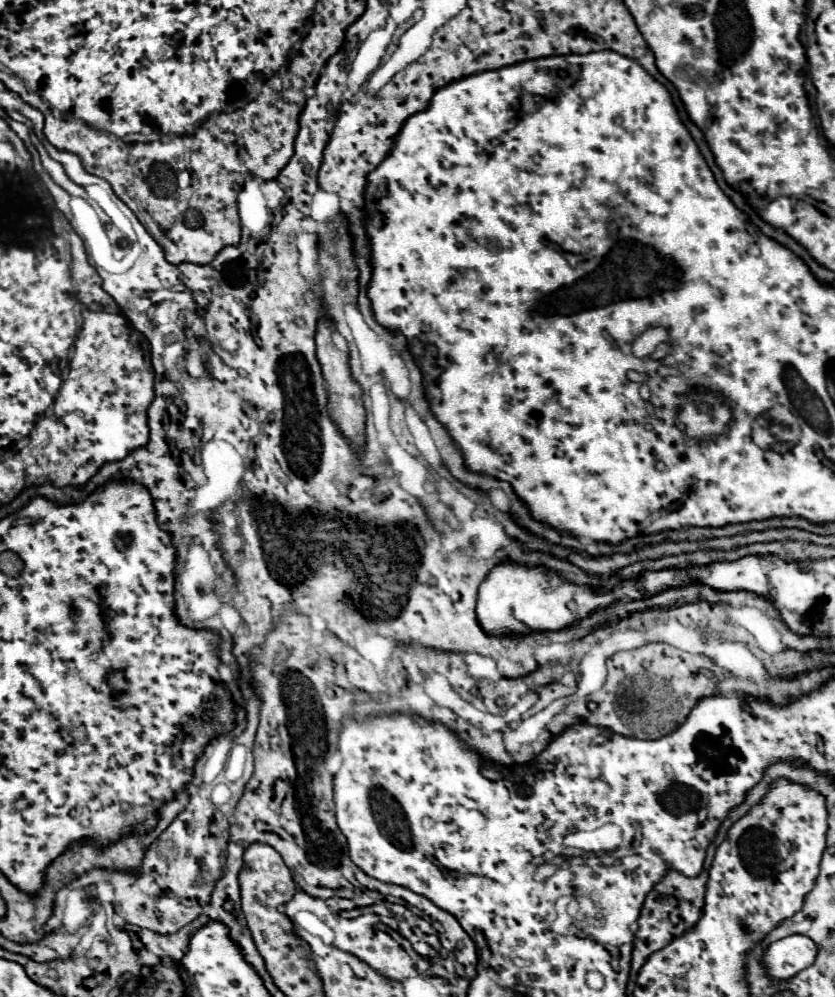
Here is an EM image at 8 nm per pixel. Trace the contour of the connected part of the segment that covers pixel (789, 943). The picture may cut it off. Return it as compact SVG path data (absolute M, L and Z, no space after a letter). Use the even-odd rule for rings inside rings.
M791 935L771 943L763 955L767 973L775 979L789 979L795 973L813 965L817 957L817 945L805 935Z

